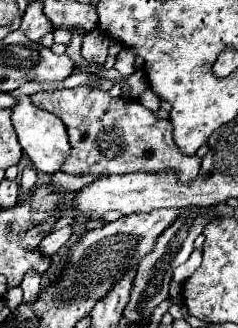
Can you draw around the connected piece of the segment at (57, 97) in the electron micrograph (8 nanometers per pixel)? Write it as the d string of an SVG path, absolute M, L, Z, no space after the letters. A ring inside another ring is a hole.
M77 86L71 90L49 90L49 92L37 92L31 96L33 104L53 112L65 122L69 144L73 152L69 154L69 160L61 166L67 174L129 174L129 172L163 172L171 170L179 174L181 182L191 182L199 174L199 156L185 156L177 148L173 140L173 126L169 120L157 118L151 110L147 110L141 102L133 98L113 98L105 90L93 90L89 86Z

